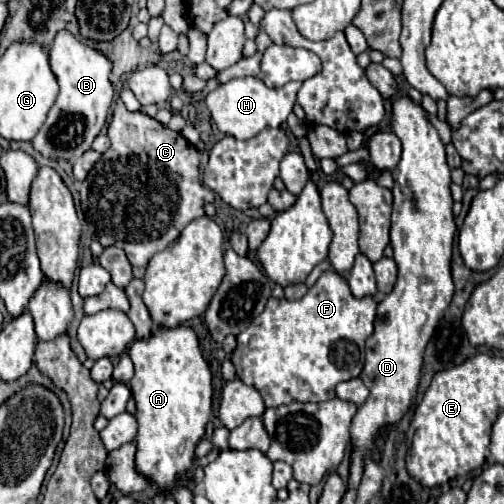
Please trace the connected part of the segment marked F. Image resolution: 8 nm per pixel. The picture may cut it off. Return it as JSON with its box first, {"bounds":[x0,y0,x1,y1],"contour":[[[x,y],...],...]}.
{"bounds":[231,270,377,408],"contour":[[[327,270],[321,274],[321,278],[309,288],[309,292],[299,298],[299,300],[285,300],[285,298],[269,298],[265,310],[253,318],[253,322],[249,324],[247,330],[243,330],[239,336],[237,336],[237,348],[235,352],[231,354],[231,362],[235,364],[235,370],[237,370],[237,378],[243,380],[247,386],[253,386],[261,396],[263,396],[263,402],[267,408],[277,408],[281,404],[291,404],[291,402],[325,402],[331,400],[335,396],[335,386],[339,382],[345,382],[345,380],[353,380],[361,374],[363,370],[363,364],[365,364],[365,340],[373,334],[373,320],[375,320],[375,308],[377,308],[377,302],[373,298],[355,298],[345,282],[345,278],[341,278],[335,270]]]}

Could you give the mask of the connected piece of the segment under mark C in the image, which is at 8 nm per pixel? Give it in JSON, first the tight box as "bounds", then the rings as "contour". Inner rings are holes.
{"bounds":[79,100,215,268],"contour":[[[117,100],[113,110],[109,138],[111,148],[103,154],[105,164],[93,168],[79,186],[81,210],[85,214],[93,240],[97,240],[101,246],[117,246],[125,250],[133,266],[145,268],[151,256],[165,250],[191,220],[205,214],[203,206],[215,200],[215,192],[201,184],[201,154],[191,142],[187,142],[179,132],[173,132],[167,126],[159,124],[145,112],[129,112],[121,100]]]}

